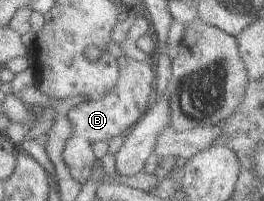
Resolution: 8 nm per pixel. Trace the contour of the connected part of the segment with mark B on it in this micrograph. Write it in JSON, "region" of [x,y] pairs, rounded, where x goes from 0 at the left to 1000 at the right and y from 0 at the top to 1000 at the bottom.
{"region":[[[458,274],[439,308],[447,313],[447,388],[436,423],[375,493],[333,493],[265,532],[250,567],[269,622],[269,682],[250,692],[227,776],[254,826],[261,871],[307,920],[337,881],[364,801],[345,756],[345,711],[409,706],[439,672],[473,667],[557,542],[564,448],[583,428],[587,338],[576,303],[527,303]]]}

